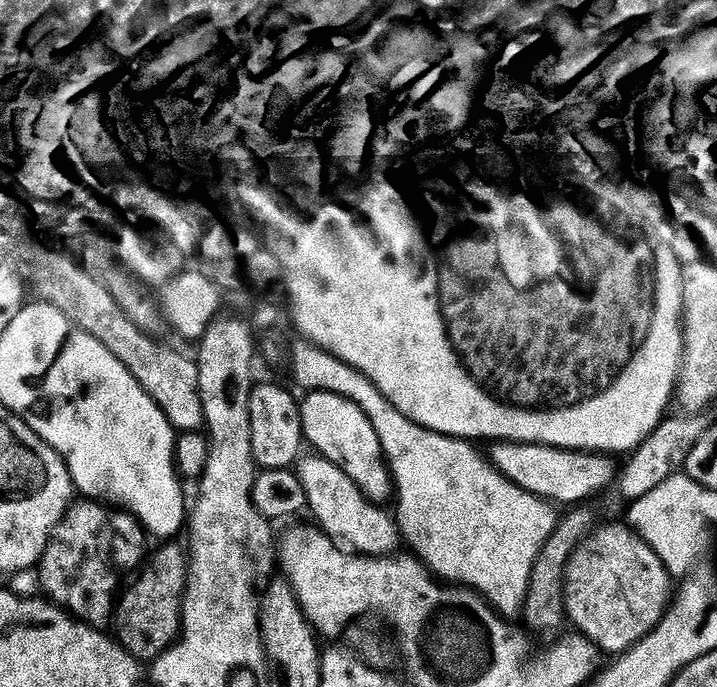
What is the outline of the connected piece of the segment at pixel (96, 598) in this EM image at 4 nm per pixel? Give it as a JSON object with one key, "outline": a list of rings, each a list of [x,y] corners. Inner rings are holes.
{"outline":[[[77,499],[68,505],[64,516],[60,519],[60,525],[49,536],[48,544],[40,556],[38,561],[40,584],[48,591],[46,596],[49,601],[53,604],[59,604],[61,608],[77,617],[87,617],[89,615],[87,612],[91,608],[110,607],[109,609],[111,609],[114,604],[114,597],[117,595],[116,572],[133,571],[132,573],[135,573],[145,563],[146,555],[144,556],[144,551],[147,550],[148,543],[150,543],[150,540],[143,526],[131,512],[125,512],[99,500]]]}

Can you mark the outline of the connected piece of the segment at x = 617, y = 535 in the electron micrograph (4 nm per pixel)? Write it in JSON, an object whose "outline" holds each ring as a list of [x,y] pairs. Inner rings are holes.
{"outline":[[[605,522],[599,525],[599,527],[583,541],[582,546],[572,553],[564,575],[564,610],[570,624],[572,620],[571,627],[581,633],[587,640],[591,640],[592,643],[600,649],[601,653],[604,654],[608,654],[608,652],[612,652],[611,654],[619,654],[626,651],[634,642],[641,640],[642,637],[664,617],[664,610],[668,607],[670,597],[674,592],[673,577],[669,576],[666,566],[660,561],[658,554],[654,554],[652,547],[637,534],[636,529],[624,522],[621,522],[621,524],[612,523],[616,522]]]}

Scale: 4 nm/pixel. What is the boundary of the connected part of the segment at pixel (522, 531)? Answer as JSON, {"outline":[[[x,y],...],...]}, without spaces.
{"outline":[[[296,338],[292,344],[292,353],[288,356],[288,364],[292,367],[292,376],[296,379],[296,384],[300,390],[309,392],[333,392],[339,396],[344,396],[350,402],[354,402],[362,410],[362,414],[366,414],[366,418],[370,418],[370,426],[374,426],[374,434],[378,434],[378,442],[380,443],[380,451],[387,463],[388,471],[391,475],[394,485],[394,501],[396,500],[396,508],[394,507],[394,519],[396,526],[400,530],[403,543],[409,544],[411,551],[423,560],[424,565],[429,571],[434,573],[441,581],[451,582],[454,584],[463,584],[467,587],[476,589],[501,616],[512,618],[523,609],[524,599],[528,597],[528,584],[532,578],[532,567],[536,564],[536,560],[540,557],[544,543],[548,541],[558,521],[558,512],[549,501],[543,496],[536,496],[532,492],[522,490],[522,486],[518,486],[514,482],[510,482],[510,478],[506,478],[498,469],[493,466],[491,459],[487,455],[484,456],[475,448],[475,443],[469,442],[467,439],[458,436],[447,436],[441,432],[430,430],[426,426],[422,426],[418,422],[414,422],[406,414],[402,414],[388,401],[385,396],[379,392],[374,386],[374,382],[370,382],[370,378],[366,378],[366,374],[362,374],[354,366],[350,366],[346,362],[339,360],[334,354],[330,354],[326,350],[322,350],[317,344],[312,344],[309,340]]]}

